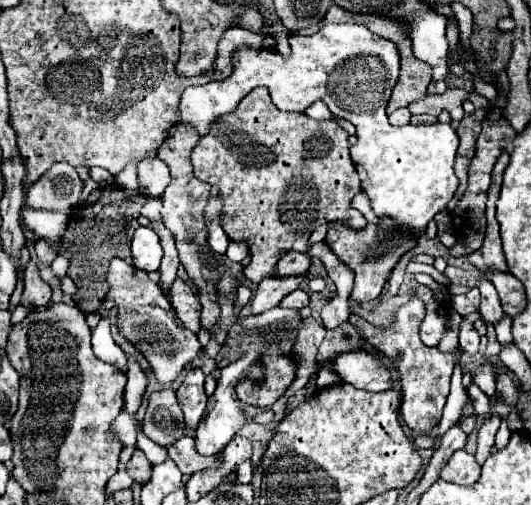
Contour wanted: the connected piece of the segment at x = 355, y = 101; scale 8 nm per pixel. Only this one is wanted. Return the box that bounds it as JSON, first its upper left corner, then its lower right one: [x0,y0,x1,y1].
[180,23,458,231]

